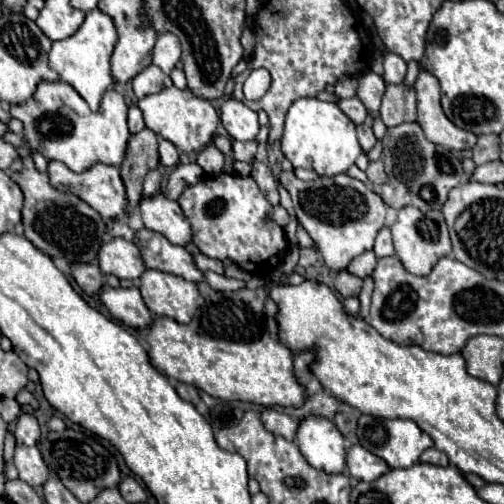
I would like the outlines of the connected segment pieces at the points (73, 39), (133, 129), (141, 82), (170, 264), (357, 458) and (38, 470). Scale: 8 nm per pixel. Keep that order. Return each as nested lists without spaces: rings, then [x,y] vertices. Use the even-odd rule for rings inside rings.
[[[95,8],[87,12],[85,22],[73,36],[53,42],[53,48],[49,52],[51,68],[59,74],[63,82],[67,82],[69,86],[77,90],[77,94],[89,104],[93,112],[99,108],[103,92],[109,86],[113,86],[113,80],[109,74],[109,58],[113,54],[115,44],[117,44],[117,30],[115,30],[113,20],[105,12]]]
[[[131,106],[129,108],[129,132],[131,132],[131,136],[137,134],[137,132],[141,132],[143,128],[145,128],[145,124],[143,124],[141,110],[137,106]]]
[[[147,66],[143,72],[139,72],[135,78],[133,78],[133,92],[137,98],[143,98],[143,96],[149,96],[149,94],[155,94],[163,88],[169,88],[173,86],[171,78],[159,70],[157,66]]]
[[[141,228],[135,232],[135,244],[139,246],[145,268],[177,274],[191,282],[203,280],[203,272],[197,270],[197,266],[193,264],[193,256],[183,246],[171,244],[163,234]],[[149,242],[157,242],[157,246],[151,248]]]
[[[353,444],[347,450],[347,470],[349,470],[349,476],[353,476],[355,480],[371,482],[381,474],[385,474],[389,466],[379,456],[367,452],[361,444]]]
[[[17,446],[15,448],[15,466],[19,470],[19,478],[27,482],[29,486],[41,486],[49,478],[47,464],[41,458],[41,452],[37,446]]]

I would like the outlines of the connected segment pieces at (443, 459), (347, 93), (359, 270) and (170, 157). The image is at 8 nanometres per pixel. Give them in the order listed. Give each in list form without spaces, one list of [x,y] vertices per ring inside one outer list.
[[[437,448],[425,450],[419,460],[421,460],[421,462],[427,462],[427,464],[437,464],[437,466],[447,466],[447,464],[449,464],[449,458],[447,458],[443,452],[439,452]]]
[[[345,76],[335,82],[335,94],[339,98],[355,96],[355,88],[357,88],[357,76]]]
[[[363,252],[349,262],[347,272],[355,274],[359,278],[367,278],[367,276],[371,276],[371,272],[375,268],[375,262],[377,262],[377,256],[373,252]]]
[[[159,138],[159,164],[165,168],[173,168],[177,162],[179,162],[177,148],[169,140]]]

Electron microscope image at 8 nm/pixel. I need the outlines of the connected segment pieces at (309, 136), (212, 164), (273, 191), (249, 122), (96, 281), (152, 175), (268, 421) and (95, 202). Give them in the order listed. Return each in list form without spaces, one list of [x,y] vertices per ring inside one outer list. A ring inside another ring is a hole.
[[[299,98],[291,104],[285,118],[285,130],[281,138],[281,148],[285,158],[291,160],[293,168],[315,170],[321,176],[335,176],[347,172],[361,154],[355,124],[343,114],[335,102],[325,102],[319,98]]]
[[[205,146],[199,154],[197,154],[197,164],[207,172],[207,174],[221,174],[223,166],[225,166],[225,156],[213,146]]]
[[[253,160],[251,162],[251,178],[255,178],[255,182],[259,184],[261,192],[267,196],[267,200],[271,204],[279,204],[279,192],[277,192],[277,180],[275,176],[271,174],[269,166],[259,162],[259,160]]]
[[[227,98],[221,104],[221,122],[227,130],[227,134],[233,140],[255,140],[259,132],[259,122],[257,122],[257,112],[249,110],[243,102],[235,98]]]
[[[75,262],[71,264],[71,274],[75,278],[75,282],[83,288],[85,294],[89,296],[95,296],[99,292],[99,288],[103,286],[103,276],[99,274],[99,266],[97,262],[89,262],[89,264],[81,264],[81,262]]]
[[[153,168],[153,170],[149,170],[149,172],[147,172],[147,176],[145,176],[145,188],[143,188],[145,196],[151,196],[151,194],[159,192],[161,178],[163,178],[163,172],[161,172],[159,168]]]
[[[265,408],[261,412],[261,422],[263,422],[263,426],[269,432],[273,432],[277,436],[283,436],[287,440],[295,438],[295,426],[297,426],[297,422],[293,422],[291,416],[287,416],[283,412],[277,412],[273,408]]]
[[[49,160],[49,166],[47,166],[47,172],[49,172],[49,178],[51,178],[51,186],[55,186],[57,190],[61,190],[61,186],[79,196],[81,200],[85,200],[93,210],[97,210],[103,218],[115,218],[119,214],[125,212],[125,186],[121,186],[121,176],[119,176],[119,170],[115,166],[109,166],[109,164],[93,164],[91,168],[87,168],[85,172],[73,172],[69,170],[63,162],[57,162],[57,160]]]

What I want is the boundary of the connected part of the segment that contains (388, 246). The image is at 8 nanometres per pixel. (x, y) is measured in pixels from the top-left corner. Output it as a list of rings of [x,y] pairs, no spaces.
[[[383,228],[379,234],[377,234],[377,240],[375,240],[375,254],[381,258],[381,256],[393,256],[395,254],[395,246],[393,246],[393,240],[391,240],[391,232],[389,228]]]

